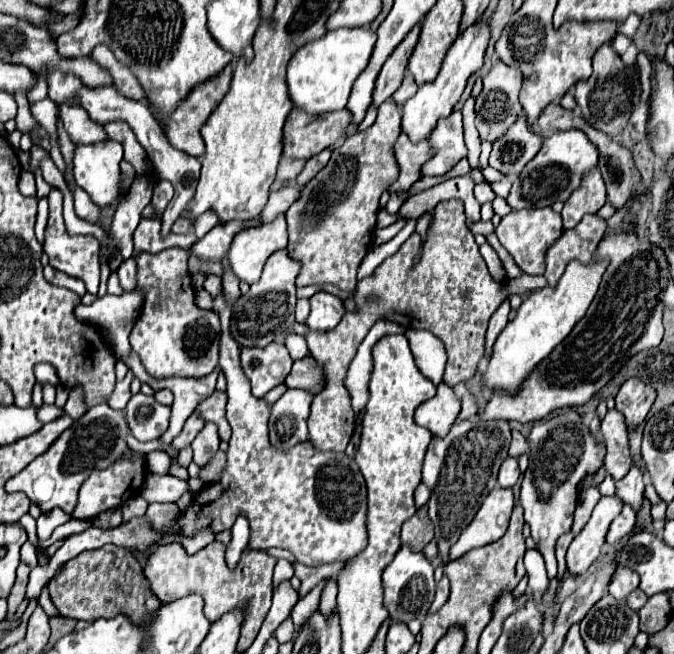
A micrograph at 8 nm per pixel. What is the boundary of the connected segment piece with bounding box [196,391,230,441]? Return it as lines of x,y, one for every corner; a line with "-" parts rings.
214,391
208,399
202,401
202,405
196,407
196,411
202,413
204,421
212,421
218,425
222,441
230,439
230,425
226,421
226,393

